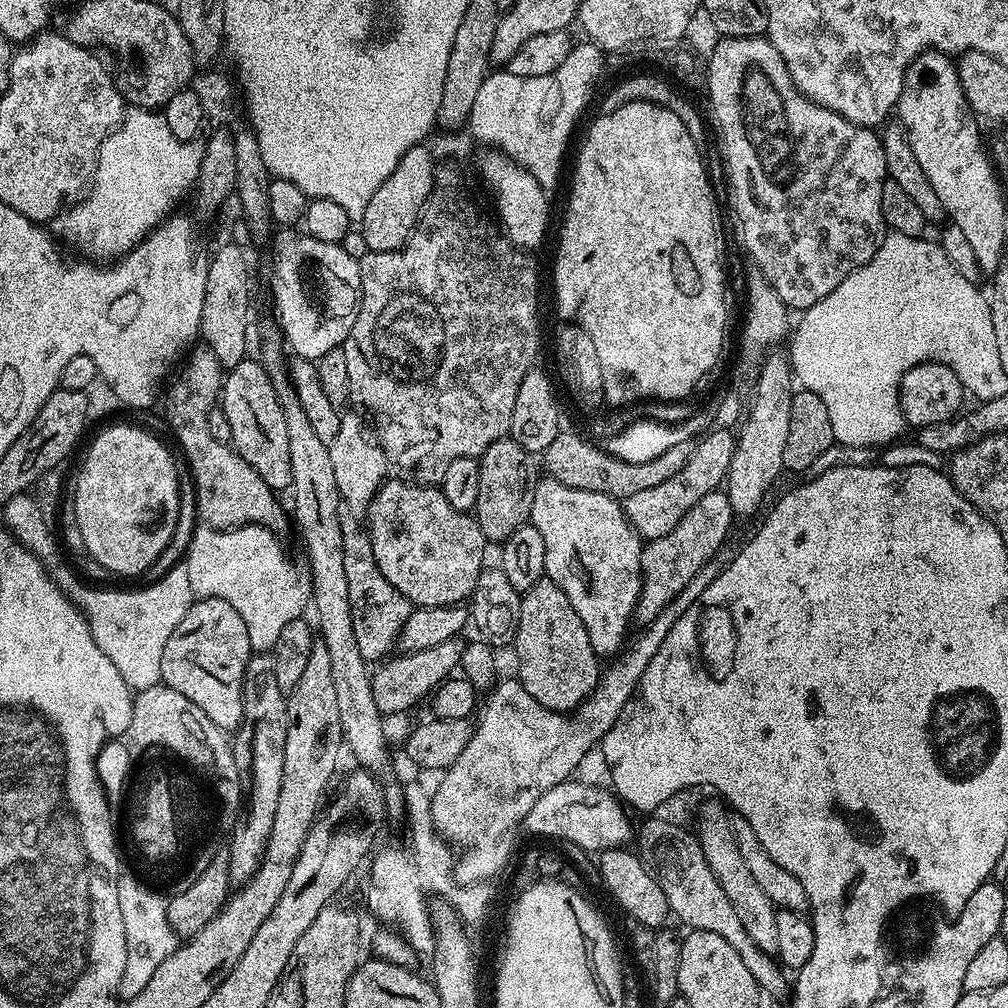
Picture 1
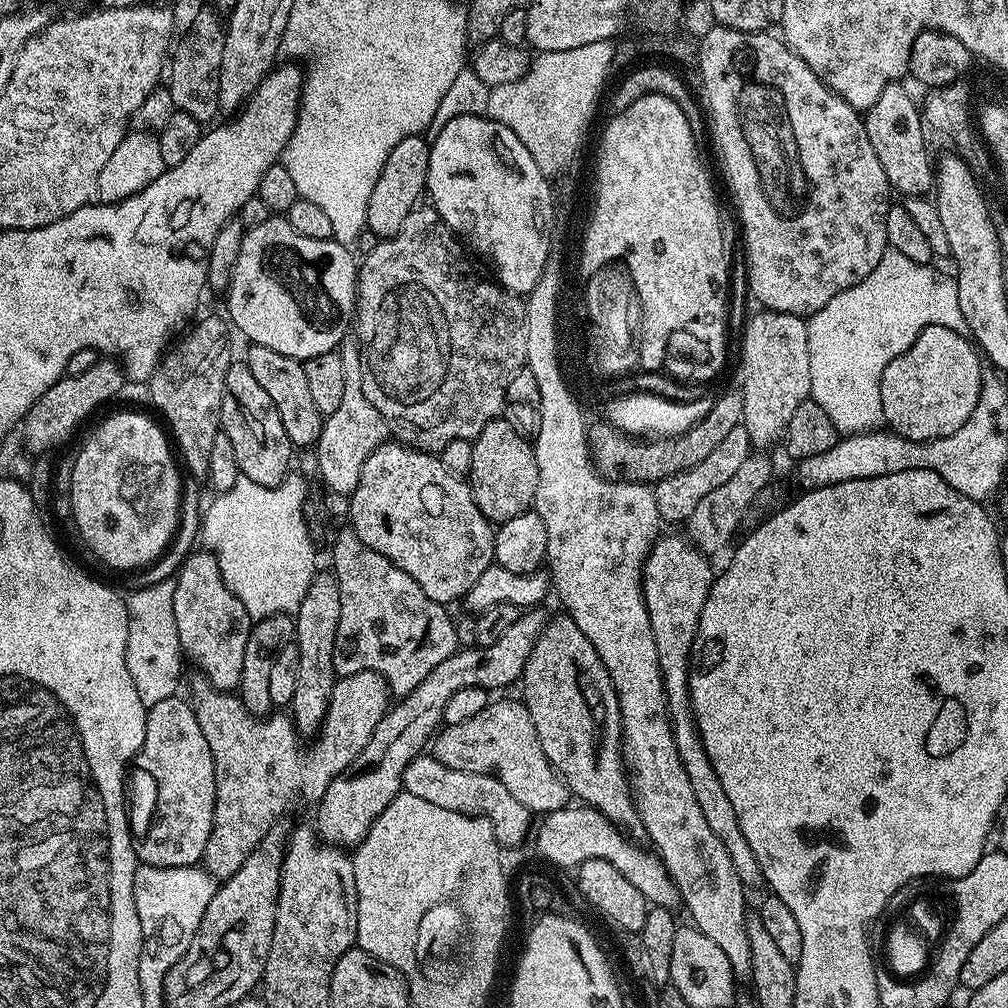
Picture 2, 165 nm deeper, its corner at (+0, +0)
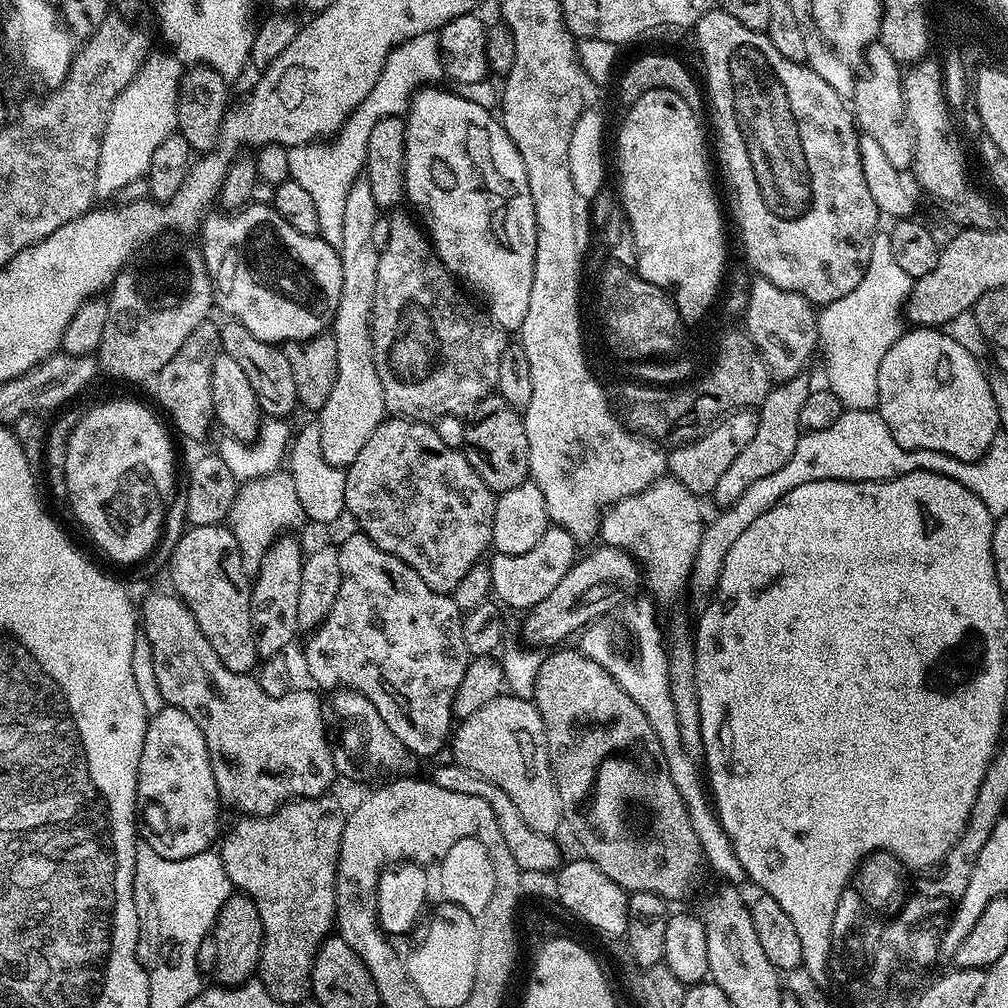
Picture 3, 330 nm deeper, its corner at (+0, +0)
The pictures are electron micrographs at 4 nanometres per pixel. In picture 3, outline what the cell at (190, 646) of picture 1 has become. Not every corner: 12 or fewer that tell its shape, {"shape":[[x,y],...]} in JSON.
{"shape":[[224,524],[189,527],[166,572],[230,671],[258,664],[252,585]]}

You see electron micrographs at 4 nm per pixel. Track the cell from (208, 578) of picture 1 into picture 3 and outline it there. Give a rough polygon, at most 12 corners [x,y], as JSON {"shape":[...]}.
{"shape":[[292,475],[239,485],[228,526],[256,573],[273,540],[305,519]]}

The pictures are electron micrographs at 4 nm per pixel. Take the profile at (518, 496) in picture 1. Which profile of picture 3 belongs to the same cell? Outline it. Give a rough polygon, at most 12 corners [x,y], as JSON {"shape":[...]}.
{"shape":[[476,405],[462,451],[492,492],[529,479],[523,415]]}

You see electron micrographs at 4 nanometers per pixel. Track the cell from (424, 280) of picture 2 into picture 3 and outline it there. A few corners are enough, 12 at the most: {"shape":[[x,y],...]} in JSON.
{"shape":[[419,223],[388,224],[372,353],[389,413],[464,418],[506,336]]}

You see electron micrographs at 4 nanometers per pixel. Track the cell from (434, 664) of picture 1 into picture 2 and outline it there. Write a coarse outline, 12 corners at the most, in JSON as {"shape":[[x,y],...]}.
{"shape":[[341,676],[309,748],[291,715],[196,678],[216,771],[202,867],[223,882],[295,800],[318,802],[390,704]]}

